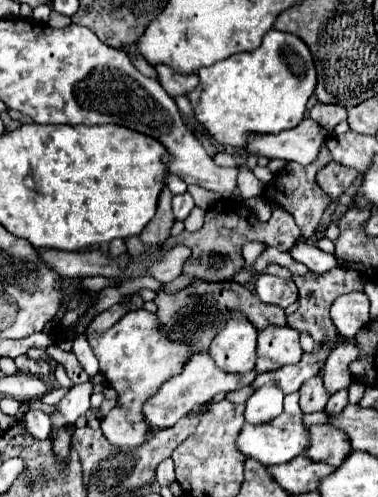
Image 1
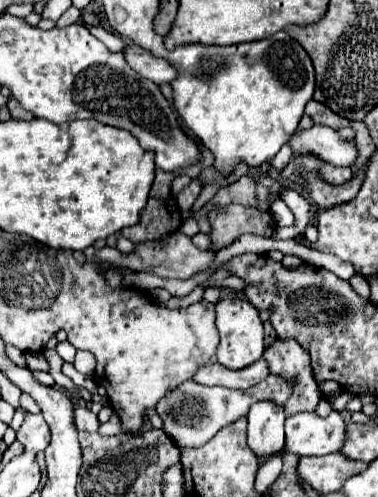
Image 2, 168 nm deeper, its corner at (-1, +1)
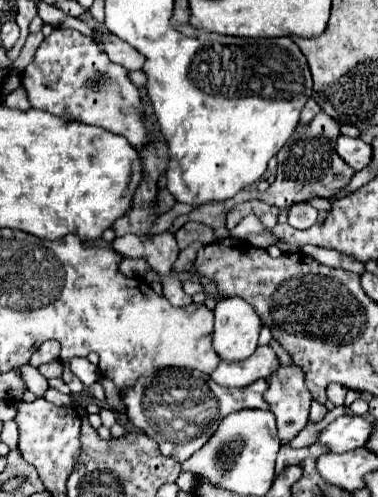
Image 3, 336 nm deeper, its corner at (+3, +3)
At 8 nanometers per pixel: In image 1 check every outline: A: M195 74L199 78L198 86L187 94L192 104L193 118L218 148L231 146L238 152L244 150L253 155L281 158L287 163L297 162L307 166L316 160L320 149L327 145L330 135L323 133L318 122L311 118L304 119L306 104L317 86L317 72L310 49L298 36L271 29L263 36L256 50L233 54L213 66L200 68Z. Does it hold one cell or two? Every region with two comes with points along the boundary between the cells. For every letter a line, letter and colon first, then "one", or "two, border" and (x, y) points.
A: two, border (303, 119), (297, 125), (282, 129), (277, 133), (252, 134), (247, 139), (247, 150)

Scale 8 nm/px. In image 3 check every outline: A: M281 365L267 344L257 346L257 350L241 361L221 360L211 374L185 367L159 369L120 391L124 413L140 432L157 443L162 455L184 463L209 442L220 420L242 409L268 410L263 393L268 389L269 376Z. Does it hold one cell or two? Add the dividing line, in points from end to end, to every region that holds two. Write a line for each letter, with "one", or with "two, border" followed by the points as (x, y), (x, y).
A: two, border (210, 374), (217, 383), (230, 387), (244, 386), (257, 378), (267, 380)

